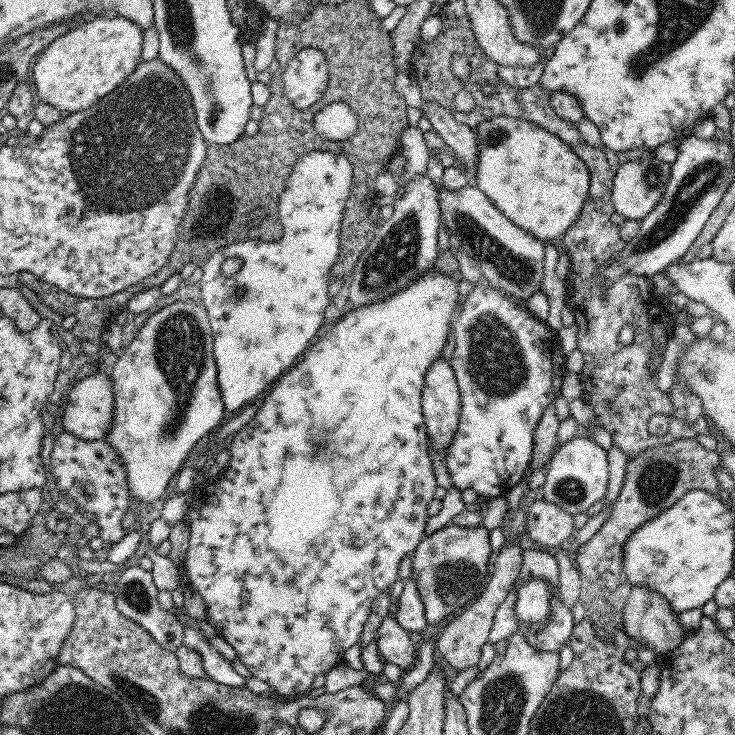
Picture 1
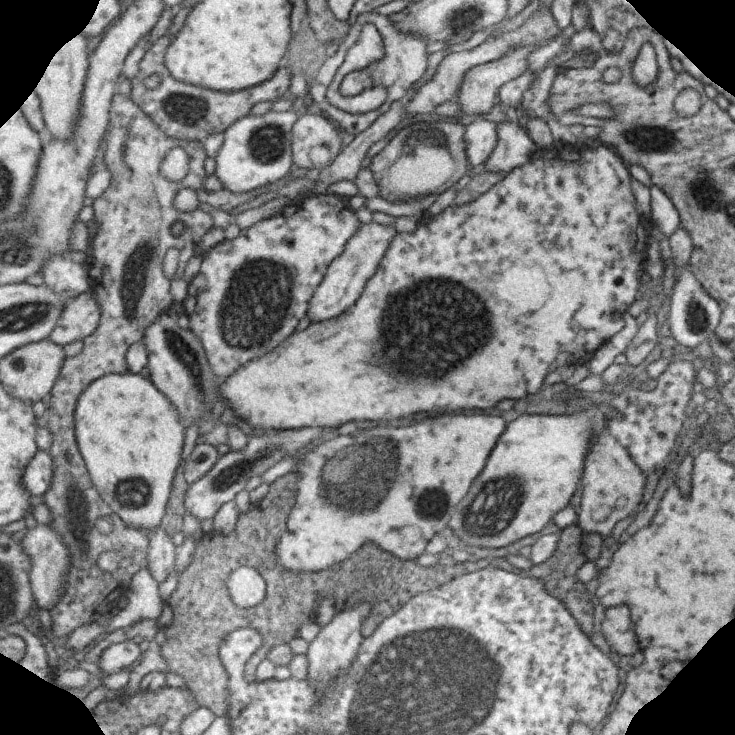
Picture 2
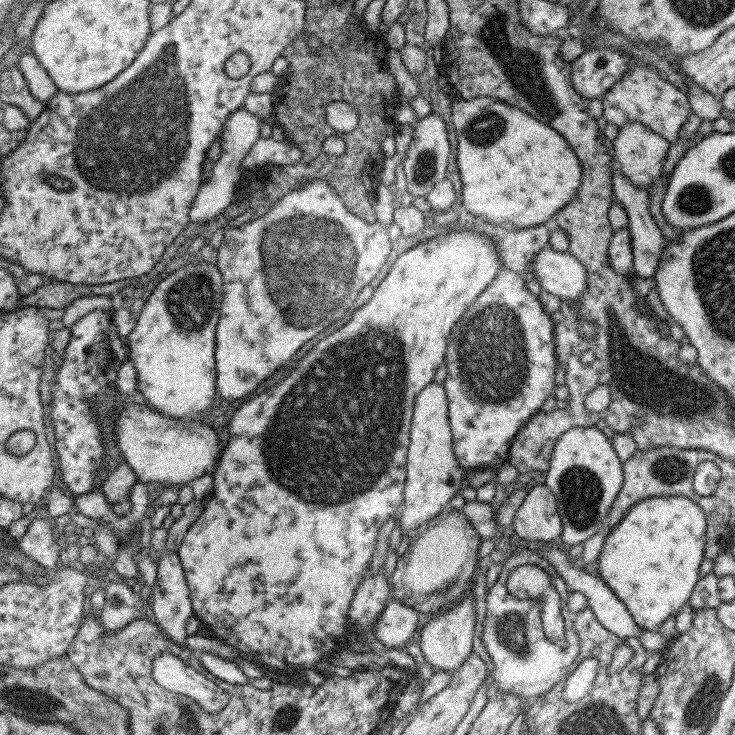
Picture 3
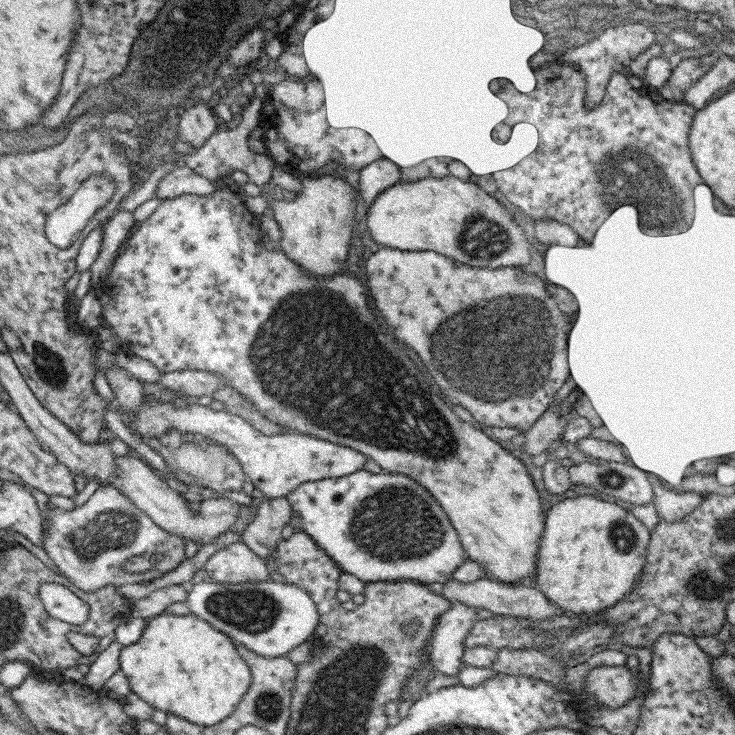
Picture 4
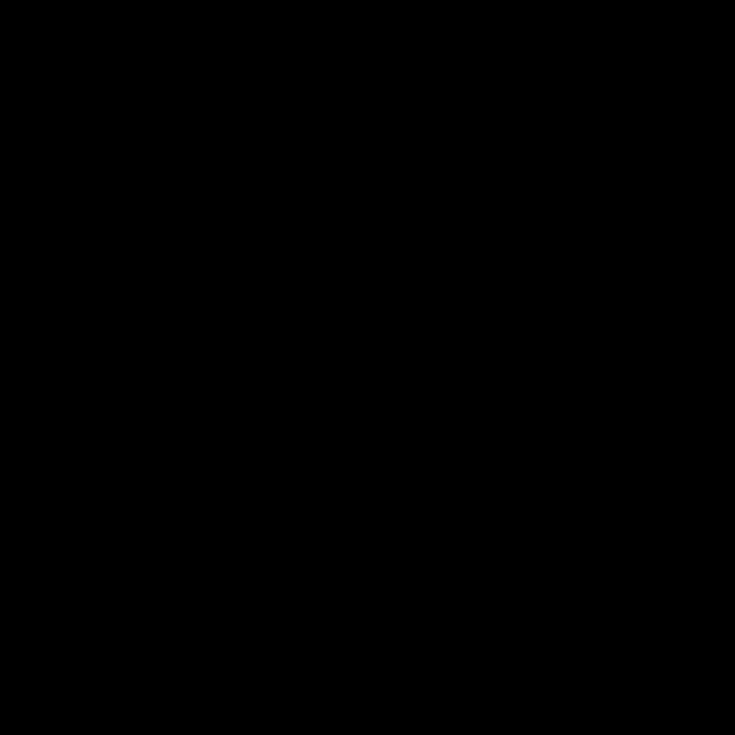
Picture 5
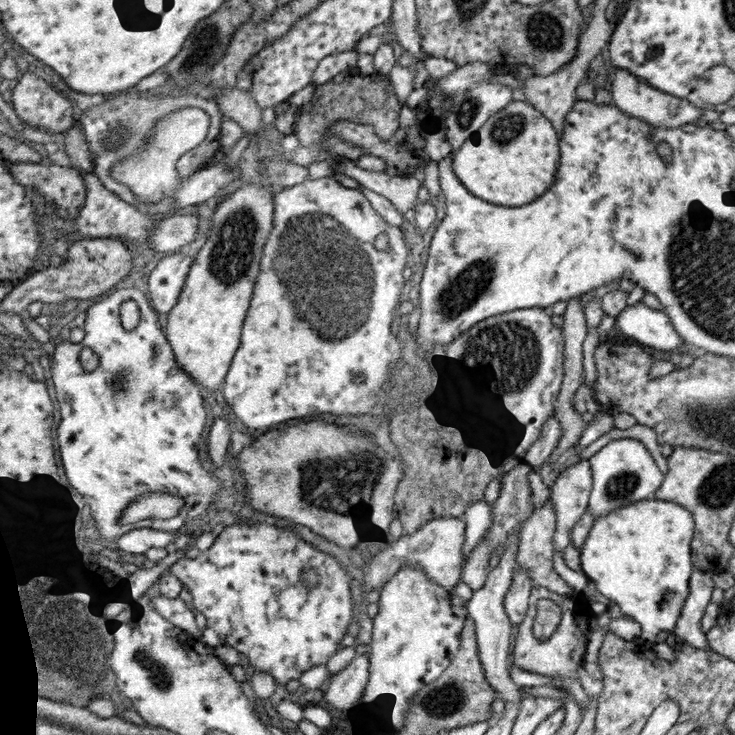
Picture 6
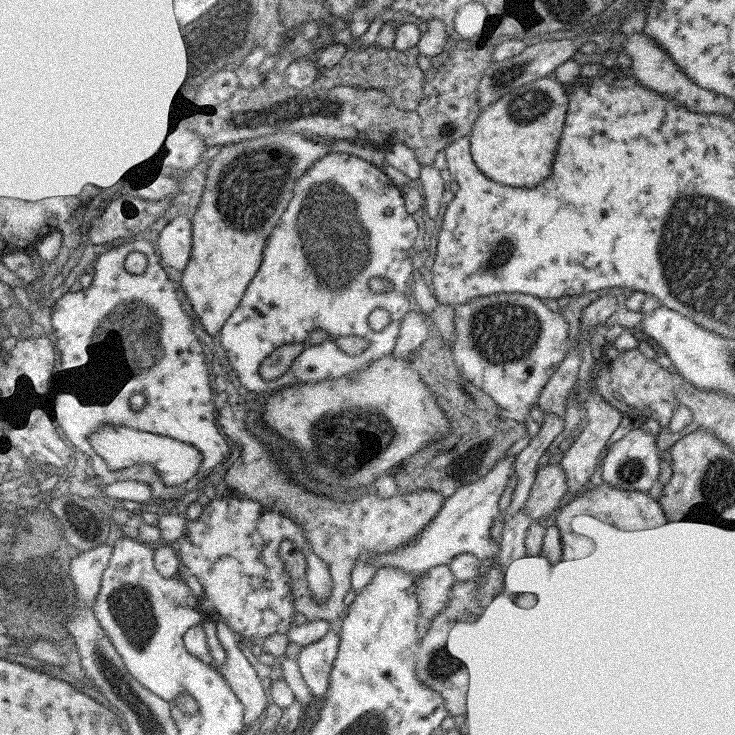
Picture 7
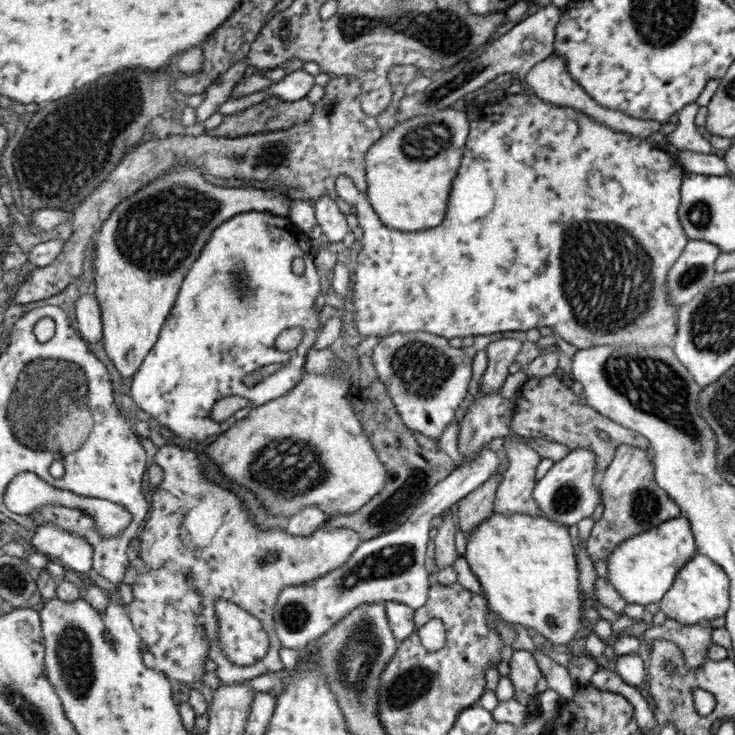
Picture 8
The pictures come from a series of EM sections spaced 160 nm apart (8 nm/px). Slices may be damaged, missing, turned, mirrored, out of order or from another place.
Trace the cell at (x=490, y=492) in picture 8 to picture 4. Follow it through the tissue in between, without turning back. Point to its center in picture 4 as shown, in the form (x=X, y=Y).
(x=168, y=510)

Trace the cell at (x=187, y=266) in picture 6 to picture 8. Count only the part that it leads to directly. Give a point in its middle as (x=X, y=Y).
(x=89, y=314)

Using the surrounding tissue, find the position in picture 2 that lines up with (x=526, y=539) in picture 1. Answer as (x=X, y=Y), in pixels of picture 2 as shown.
(x=337, y=136)

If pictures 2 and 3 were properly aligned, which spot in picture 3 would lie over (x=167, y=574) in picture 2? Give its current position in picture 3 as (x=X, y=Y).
(x=412, y=83)

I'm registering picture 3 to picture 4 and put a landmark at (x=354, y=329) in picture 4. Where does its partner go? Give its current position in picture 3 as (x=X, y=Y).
(x=293, y=406)

